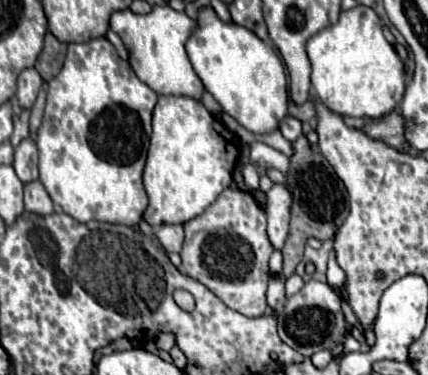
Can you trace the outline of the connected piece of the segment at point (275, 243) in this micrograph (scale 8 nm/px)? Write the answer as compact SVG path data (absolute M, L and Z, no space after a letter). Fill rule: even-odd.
M273 184L267 192L267 236L275 250L283 248L283 242L289 232L289 206L291 196L283 184Z

